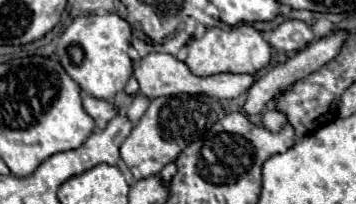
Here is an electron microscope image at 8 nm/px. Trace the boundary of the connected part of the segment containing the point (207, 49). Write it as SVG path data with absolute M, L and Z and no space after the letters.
M237 25L231 29L207 29L201 39L193 39L189 43L189 55L185 59L187 67L193 75L209 77L217 73L257 73L267 67L271 61L271 45L263 39L263 35L251 25Z

